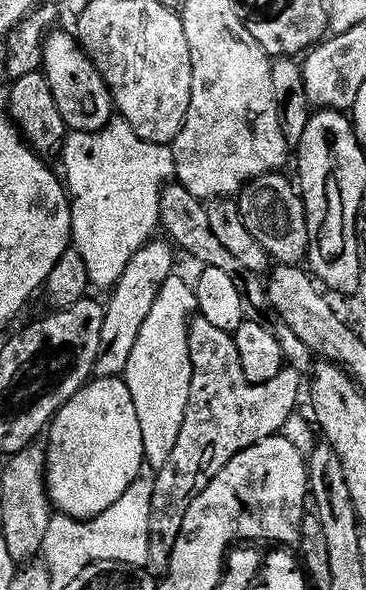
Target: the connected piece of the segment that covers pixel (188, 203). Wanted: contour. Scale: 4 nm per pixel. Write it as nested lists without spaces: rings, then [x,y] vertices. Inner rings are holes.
[[[177,182],[169,183],[162,192],[161,196],[161,220],[160,224],[163,231],[166,230],[169,235],[167,237],[181,250],[181,248],[192,257],[196,258],[203,267],[219,268],[226,272],[234,280],[238,290],[240,291],[240,300],[242,302],[242,310],[244,317],[250,322],[267,323],[267,329],[272,330],[276,337],[277,344],[280,346],[281,354],[287,367],[301,374],[304,378],[309,377],[314,370],[316,361],[312,350],[300,340],[285,322],[277,320],[273,317],[273,310],[270,307],[270,298],[267,296],[265,281],[261,275],[244,271],[242,265],[237,263],[232,257],[232,252],[225,248],[224,244],[220,244],[216,234],[212,231],[211,224],[208,221],[208,208],[205,203],[196,197],[193,197],[187,189],[179,185]],[[268,318],[272,321],[268,321]]]

